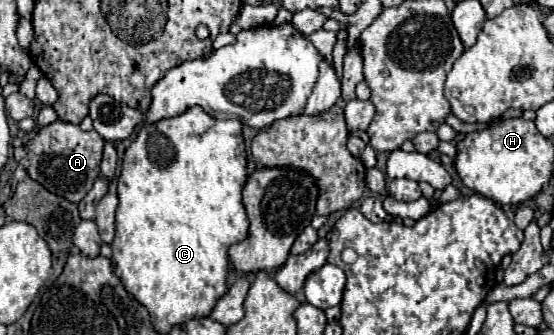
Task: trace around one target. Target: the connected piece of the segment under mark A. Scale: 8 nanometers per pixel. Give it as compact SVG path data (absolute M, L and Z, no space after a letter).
M58 119L52 125L40 127L40 131L28 141L26 171L34 181L42 183L42 187L46 187L50 193L62 195L72 203L80 203L100 173L98 167L102 161L102 145L104 139L96 131L86 133L80 129L80 125Z

